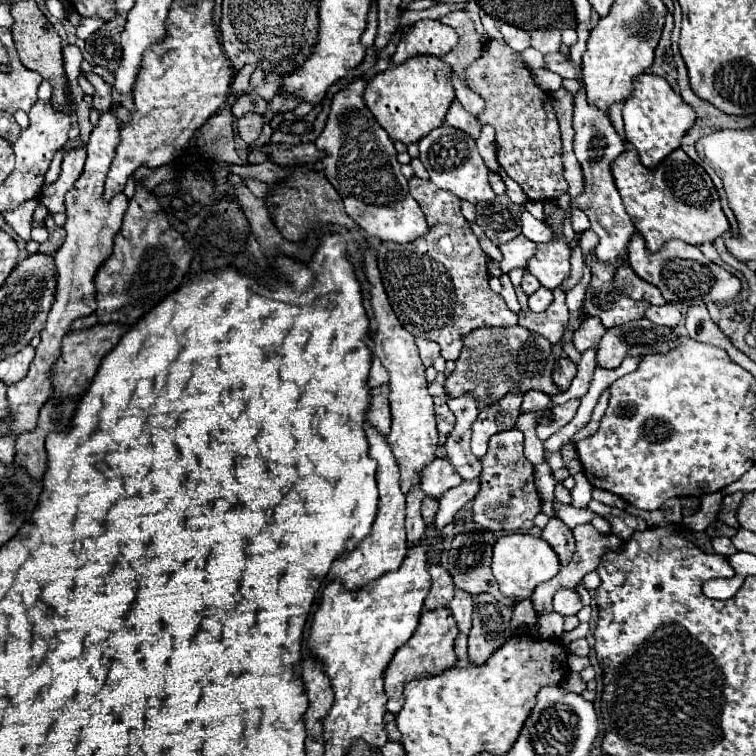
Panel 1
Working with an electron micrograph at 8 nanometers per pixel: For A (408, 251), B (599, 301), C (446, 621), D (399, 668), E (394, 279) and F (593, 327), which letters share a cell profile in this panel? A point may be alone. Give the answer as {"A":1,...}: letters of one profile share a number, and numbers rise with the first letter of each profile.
{"A":1,"B":2,"C":3,"D":3,"E":1,"F":4}

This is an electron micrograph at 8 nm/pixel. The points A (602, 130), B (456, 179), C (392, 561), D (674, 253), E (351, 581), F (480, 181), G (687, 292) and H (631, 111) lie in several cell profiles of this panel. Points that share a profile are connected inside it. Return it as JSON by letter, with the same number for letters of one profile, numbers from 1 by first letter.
{"A":1,"B":2,"C":3,"D":4,"E":3,"F":2,"G":4,"H":5}

